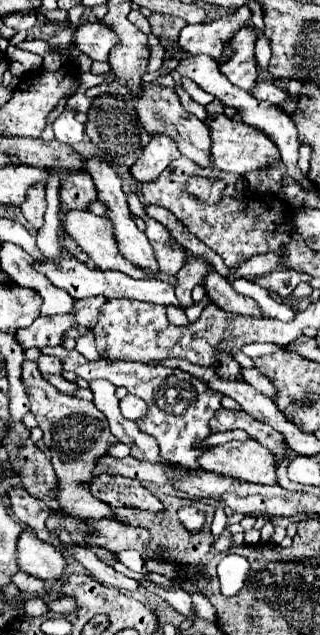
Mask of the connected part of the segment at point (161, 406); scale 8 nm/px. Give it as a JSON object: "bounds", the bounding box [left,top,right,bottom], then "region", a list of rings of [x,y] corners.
{"bounds":[42,346,224,470],"region":[[[46,346],[42,348],[42,352],[58,356],[64,364],[64,370],[76,372],[80,378],[88,382],[104,378],[114,386],[124,386],[130,394],[136,394],[142,400],[146,400],[148,414],[140,418],[136,424],[144,434],[156,438],[156,442],[160,444],[162,460],[186,466],[190,470],[198,468],[198,458],[208,450],[206,446],[198,446],[198,442],[202,442],[212,434],[208,424],[212,416],[222,408],[220,400],[224,398],[224,394],[214,392],[206,382],[190,376],[180,368],[164,368],[160,364],[132,364],[124,360],[104,360],[104,358],[84,360],[84,356],[78,354],[76,350],[64,350],[62,346],[56,348]]]}

